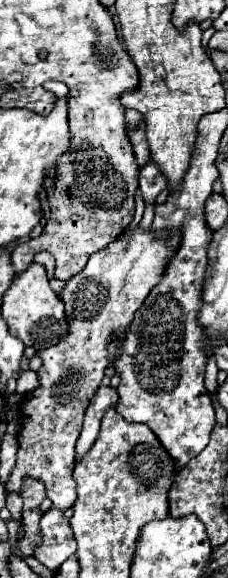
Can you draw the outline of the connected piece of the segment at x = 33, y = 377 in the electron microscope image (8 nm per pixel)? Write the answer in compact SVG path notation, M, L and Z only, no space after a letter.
M30 369L22 371L17 380L16 392L29 395L39 384L38 373Z

